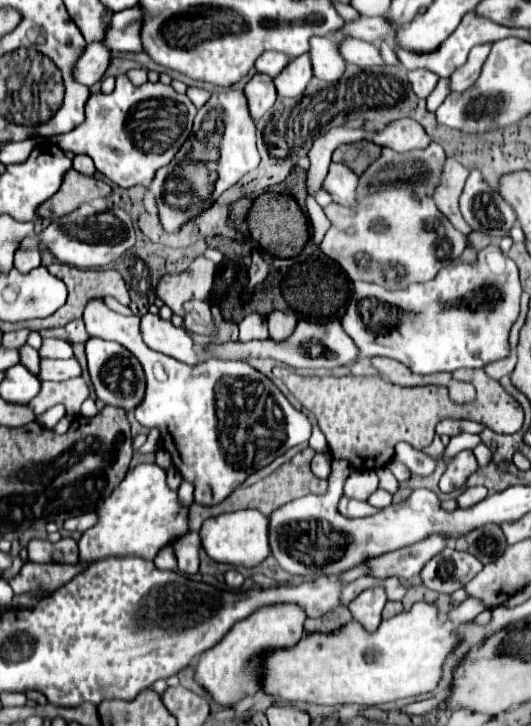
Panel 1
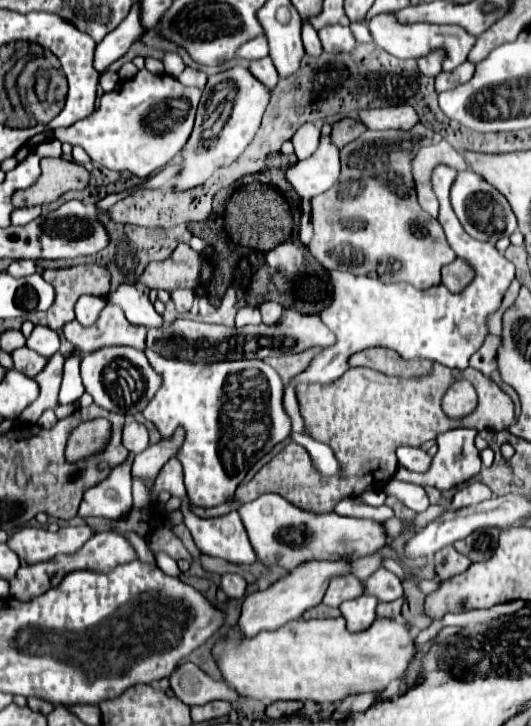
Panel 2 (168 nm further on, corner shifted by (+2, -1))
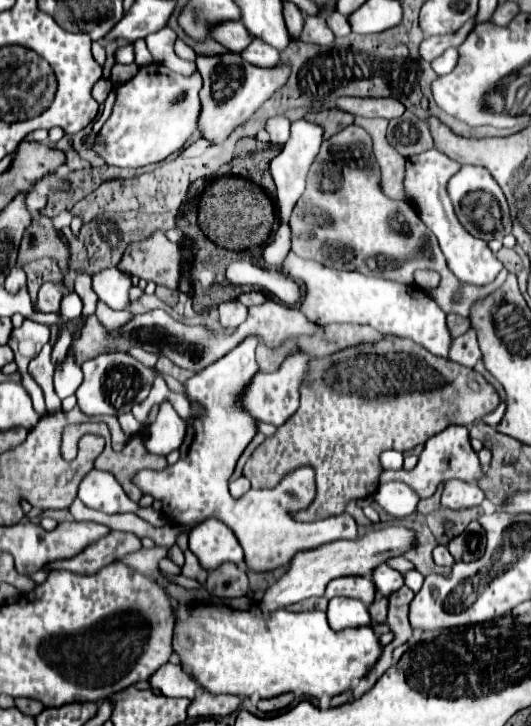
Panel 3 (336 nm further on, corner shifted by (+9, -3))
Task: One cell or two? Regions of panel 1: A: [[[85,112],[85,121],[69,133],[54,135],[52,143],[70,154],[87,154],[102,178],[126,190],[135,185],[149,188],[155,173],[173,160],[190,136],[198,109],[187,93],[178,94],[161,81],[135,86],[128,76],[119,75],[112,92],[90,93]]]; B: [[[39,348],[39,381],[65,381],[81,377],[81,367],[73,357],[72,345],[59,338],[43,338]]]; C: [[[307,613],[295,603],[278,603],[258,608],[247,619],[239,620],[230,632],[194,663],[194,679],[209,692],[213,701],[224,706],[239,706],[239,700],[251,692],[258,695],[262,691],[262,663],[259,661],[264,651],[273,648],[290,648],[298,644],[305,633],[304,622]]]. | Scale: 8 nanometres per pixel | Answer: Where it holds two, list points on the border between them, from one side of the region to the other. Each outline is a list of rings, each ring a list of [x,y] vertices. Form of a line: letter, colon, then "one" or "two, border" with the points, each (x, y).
A: one
B: two, border (40, 357), (57, 358), (73, 357)
C: one

